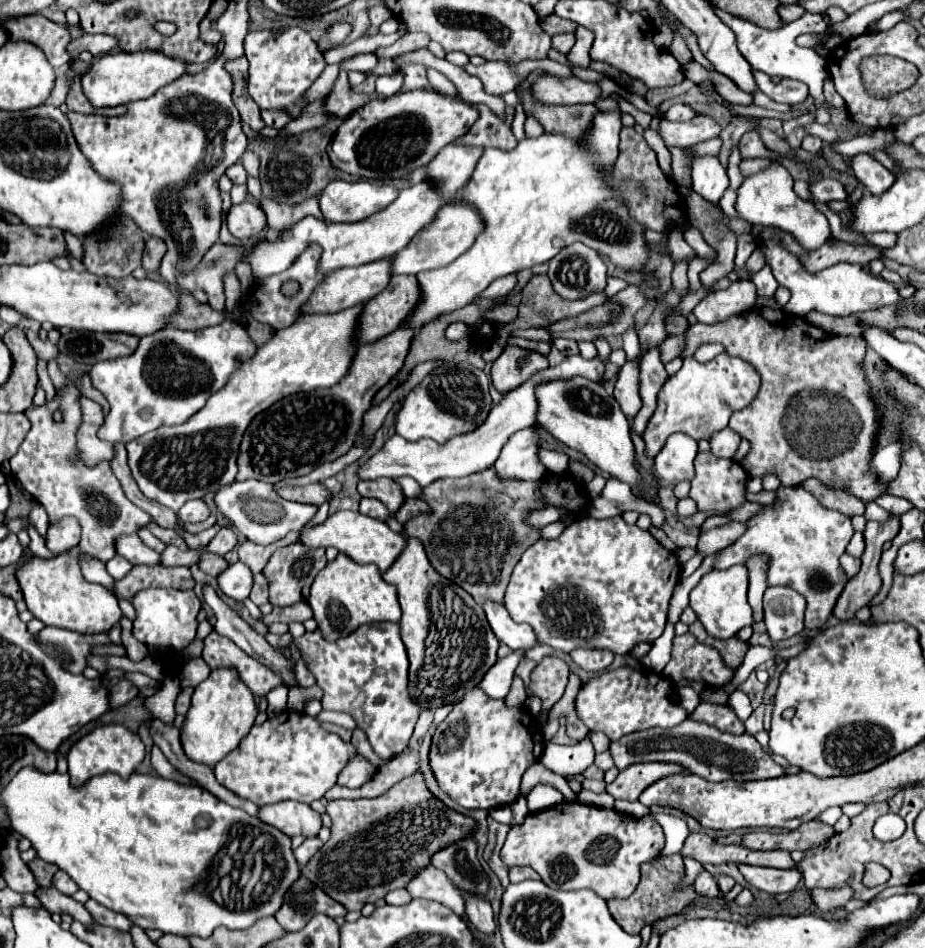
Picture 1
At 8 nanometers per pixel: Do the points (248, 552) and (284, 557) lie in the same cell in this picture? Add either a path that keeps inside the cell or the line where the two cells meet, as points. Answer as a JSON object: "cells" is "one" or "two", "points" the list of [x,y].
{"cells":"two","points":[[254,574],[258,574],[265,569],[269,558],[279,548],[299,541]]}

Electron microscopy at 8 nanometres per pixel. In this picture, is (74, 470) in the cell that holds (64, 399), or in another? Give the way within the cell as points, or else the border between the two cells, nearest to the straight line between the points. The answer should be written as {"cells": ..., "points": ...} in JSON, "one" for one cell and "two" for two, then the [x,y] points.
{"cells":"one","points":[[68,426]]}

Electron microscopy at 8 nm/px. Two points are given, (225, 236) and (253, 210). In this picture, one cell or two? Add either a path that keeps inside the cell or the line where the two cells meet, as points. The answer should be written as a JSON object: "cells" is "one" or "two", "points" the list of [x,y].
{"cells":"two","points":[[227,213],[227,226],[229,228],[229,232],[231,232],[231,234],[235,238],[238,238],[239,240],[245,242]]}

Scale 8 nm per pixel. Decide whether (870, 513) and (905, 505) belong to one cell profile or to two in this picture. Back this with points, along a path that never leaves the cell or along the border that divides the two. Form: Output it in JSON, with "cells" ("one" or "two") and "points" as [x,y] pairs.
{"cells":"two","points":[[873,501],[875,504],[877,504],[877,506],[884,508],[888,513],[892,514],[894,517]]}

